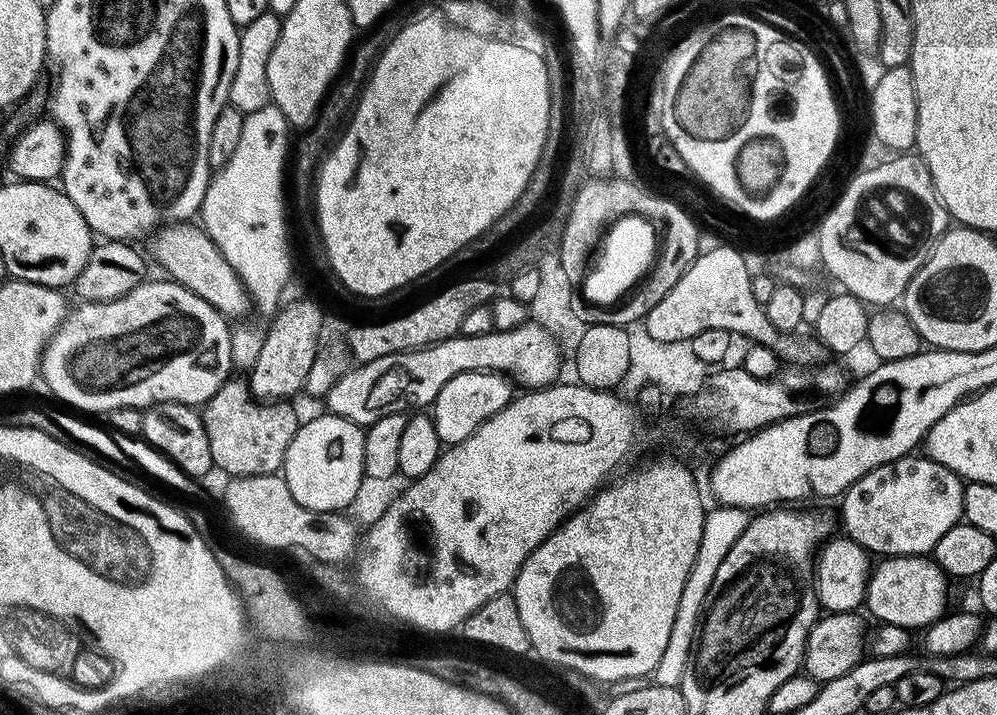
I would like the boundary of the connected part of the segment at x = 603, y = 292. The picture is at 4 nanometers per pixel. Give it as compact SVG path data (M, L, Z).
M628 214L615 221L603 235L598 255L580 287L587 303L598 308L617 305L638 284L636 282L651 268L654 260L656 262L657 242L657 227L648 218Z

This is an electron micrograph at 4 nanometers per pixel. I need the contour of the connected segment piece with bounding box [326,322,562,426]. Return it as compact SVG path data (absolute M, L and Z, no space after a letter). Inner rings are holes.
M535 322L505 332L493 330L476 337L457 334L426 348L417 348L414 352L386 354L386 358L356 364L353 372L345 371L328 391L327 411L367 426L378 422L378 418L386 418L386 414L424 410L435 405L442 386L446 386L446 382L458 374L499 372L517 385L525 384L525 389L535 390L557 383L561 367L562 353L556 339Z

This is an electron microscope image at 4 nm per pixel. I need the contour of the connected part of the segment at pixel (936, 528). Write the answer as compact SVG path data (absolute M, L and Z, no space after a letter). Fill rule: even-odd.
M916 455L899 456L896 460L870 470L839 497L840 520L844 523L843 535L858 542L868 553L876 555L877 552L877 557L923 556L931 553L938 538L942 538L946 530L961 523L965 481L949 465L940 463L939 459L927 460L924 456Z

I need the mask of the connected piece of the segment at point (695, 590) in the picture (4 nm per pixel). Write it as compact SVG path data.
M716 506L705 515L702 526L702 542L698 542L698 558L694 558L694 566L690 566L690 578L686 578L686 586L682 586L682 602L678 602L678 614L674 618L674 626L670 630L670 642L666 642L666 650L662 650L662 658L654 673L655 683L671 688L679 688L682 674L692 656L696 630L700 622L700 612L704 609L704 599L712 589L714 574L718 574L718 566L730 554L730 546L742 538L742 530L746 530L750 519L749 509L726 508Z

